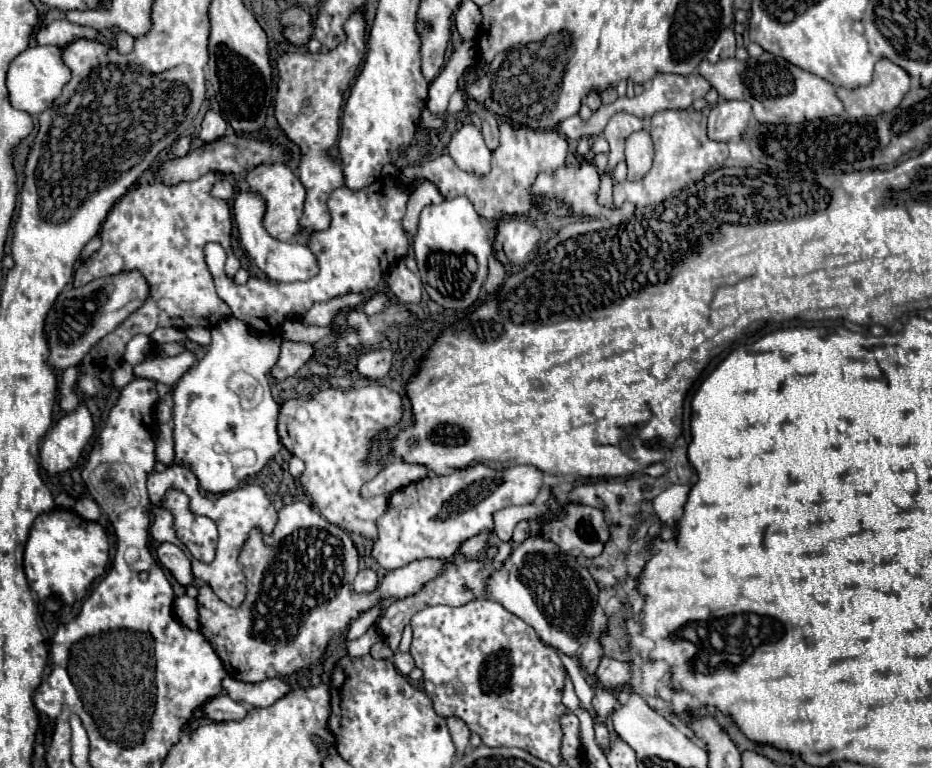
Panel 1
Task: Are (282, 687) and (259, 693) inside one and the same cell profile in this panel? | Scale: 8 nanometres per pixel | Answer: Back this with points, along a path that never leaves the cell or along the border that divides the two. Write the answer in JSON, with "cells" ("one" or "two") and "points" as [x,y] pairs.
{"cells":"one","points":[[270,686]]}

